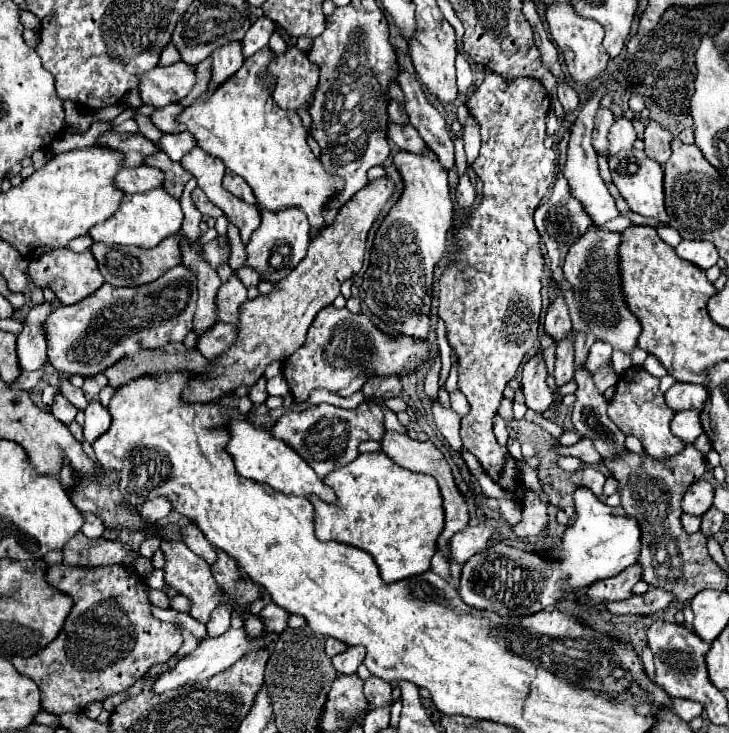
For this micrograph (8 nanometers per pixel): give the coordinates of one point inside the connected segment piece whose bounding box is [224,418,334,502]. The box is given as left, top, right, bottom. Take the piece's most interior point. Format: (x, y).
(257, 456)

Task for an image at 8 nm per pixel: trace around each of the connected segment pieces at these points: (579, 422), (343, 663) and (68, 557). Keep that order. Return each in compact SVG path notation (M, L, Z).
M586 364L576 368L574 382L578 384L576 402L572 406L572 424L584 436L590 438L602 458L614 458L620 452L626 452L624 432L620 432L614 422L608 418L606 408L608 400L598 394L592 374Z
M352 646L352 648L348 648L346 652L334 656L334 658L332 658L332 666L336 668L338 674L352 674L352 672L356 672L356 668L362 664L364 654L366 654L364 646Z
M82 532L76 534L70 542L66 542L62 552L64 552L64 560L62 560L64 566L68 564L68 566L86 566L86 568L120 564L128 554L136 556L122 542L112 542L106 538L90 540Z

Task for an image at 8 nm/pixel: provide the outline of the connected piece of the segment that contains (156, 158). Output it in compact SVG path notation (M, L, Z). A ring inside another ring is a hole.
M156 152L152 154L152 158L148 158L148 162L144 162L146 166L156 166L158 170L164 172L164 190L168 190L168 194L172 194L174 198L182 196L182 190L186 186L186 182L192 178L192 174L188 174L180 162L172 162L164 152Z

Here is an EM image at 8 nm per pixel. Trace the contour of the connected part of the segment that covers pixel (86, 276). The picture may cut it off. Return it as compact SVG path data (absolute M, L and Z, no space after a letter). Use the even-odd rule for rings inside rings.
M56 248L56 250L48 250L44 252L40 258L30 260L28 264L28 276L32 278L32 282L40 288L50 288L56 298L60 300L60 304L76 304L82 298L90 296L94 290L98 290L104 284L104 276L98 270L98 264L92 256L90 250L76 254L68 248Z

